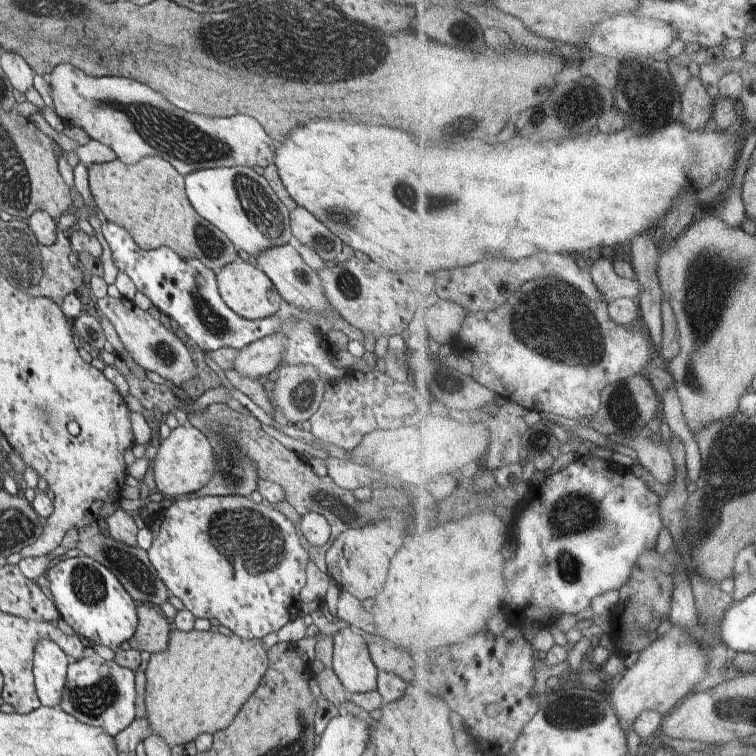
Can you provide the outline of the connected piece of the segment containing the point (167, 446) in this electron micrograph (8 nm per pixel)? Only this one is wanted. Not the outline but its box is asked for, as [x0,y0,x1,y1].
[154,424,216,498]

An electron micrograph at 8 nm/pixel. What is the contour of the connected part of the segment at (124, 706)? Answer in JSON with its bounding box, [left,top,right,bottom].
[60,654,136,737]

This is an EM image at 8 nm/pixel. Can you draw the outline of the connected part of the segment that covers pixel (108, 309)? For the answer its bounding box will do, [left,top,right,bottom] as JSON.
[95,295,197,388]

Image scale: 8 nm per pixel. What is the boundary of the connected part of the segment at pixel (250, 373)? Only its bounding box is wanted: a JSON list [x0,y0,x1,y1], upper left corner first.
[234,334,282,381]

